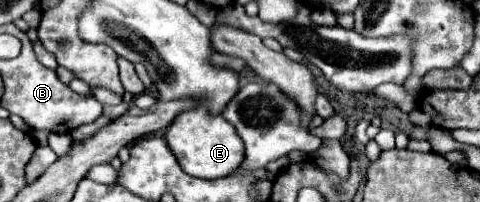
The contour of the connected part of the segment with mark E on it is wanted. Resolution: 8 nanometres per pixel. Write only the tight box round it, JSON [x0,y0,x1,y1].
[164,105,244,179]

